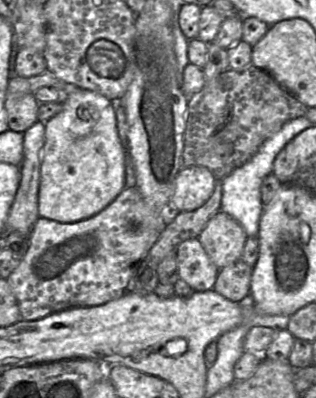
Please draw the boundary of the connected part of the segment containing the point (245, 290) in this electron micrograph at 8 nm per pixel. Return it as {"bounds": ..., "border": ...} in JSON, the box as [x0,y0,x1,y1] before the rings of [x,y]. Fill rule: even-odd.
{"bounds":[212,259,252,302],"border":[[[239,259],[219,270],[212,290],[232,302],[247,302],[250,299],[252,270]]]}

